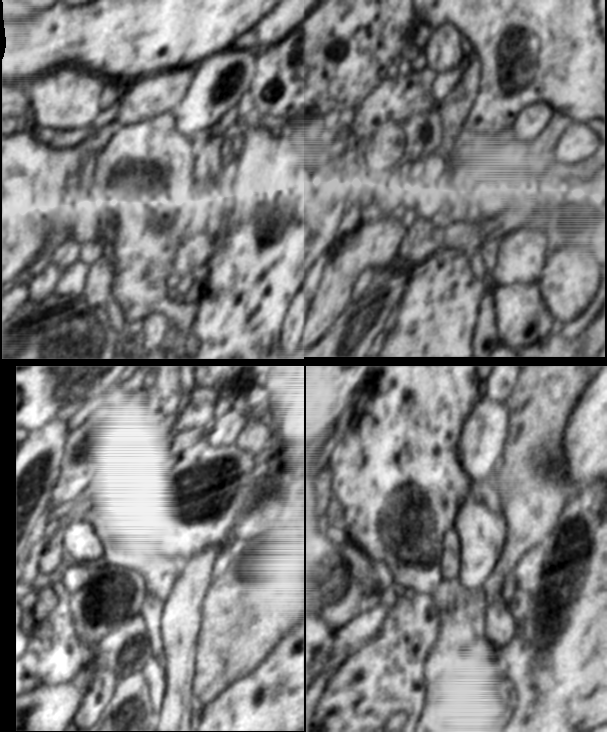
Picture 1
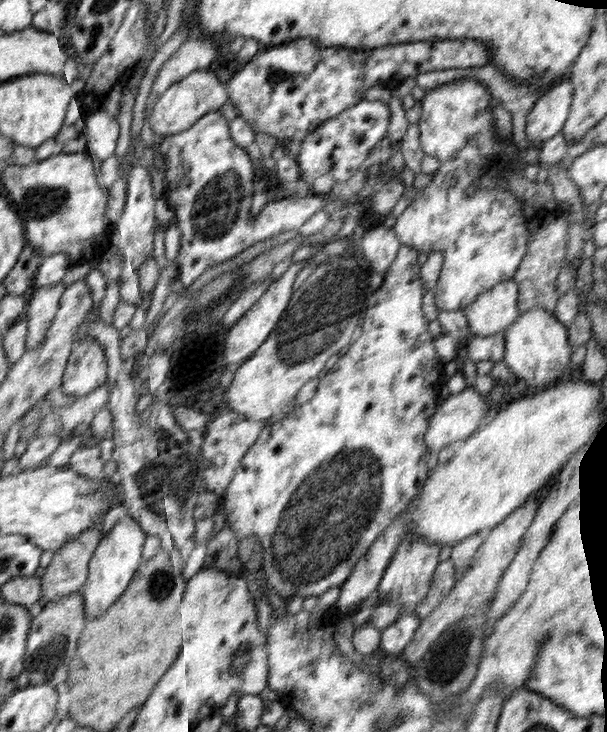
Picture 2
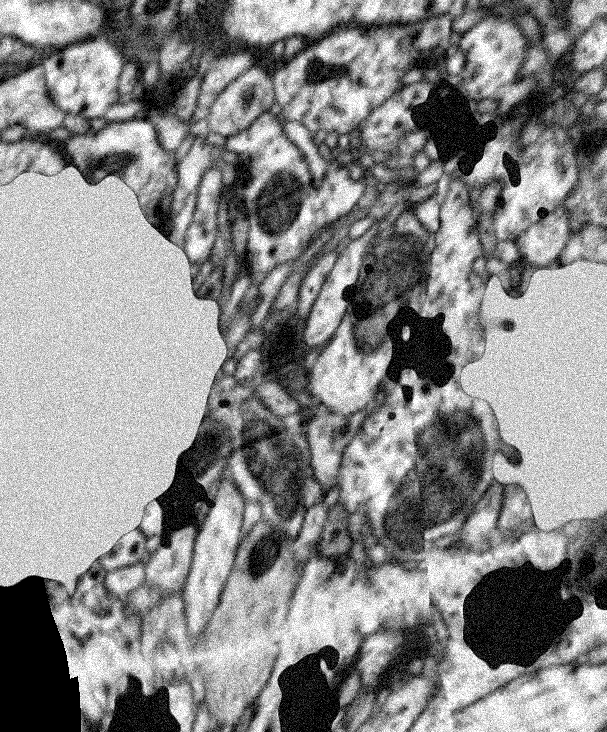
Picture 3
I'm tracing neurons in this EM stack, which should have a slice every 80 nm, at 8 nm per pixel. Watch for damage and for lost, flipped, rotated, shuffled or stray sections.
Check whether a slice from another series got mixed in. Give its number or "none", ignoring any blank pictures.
none

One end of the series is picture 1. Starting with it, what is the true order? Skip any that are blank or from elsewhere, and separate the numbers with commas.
1, 3, 2

